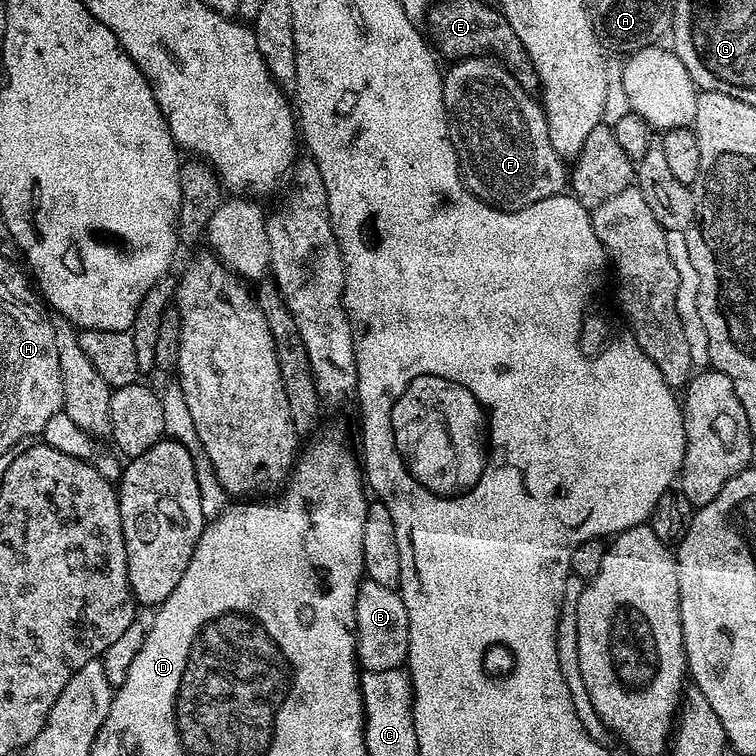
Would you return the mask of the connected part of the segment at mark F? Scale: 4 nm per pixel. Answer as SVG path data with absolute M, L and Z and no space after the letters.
M491 55L467 56L443 73L444 105L464 184L480 200L507 212L565 191L570 172L550 146L543 107Z

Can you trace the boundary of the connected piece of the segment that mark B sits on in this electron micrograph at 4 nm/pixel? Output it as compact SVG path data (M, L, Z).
M373 579L361 581L355 602L356 654L363 671L383 671L401 668L407 663L409 652L409 618L406 604L399 591L378 586Z

